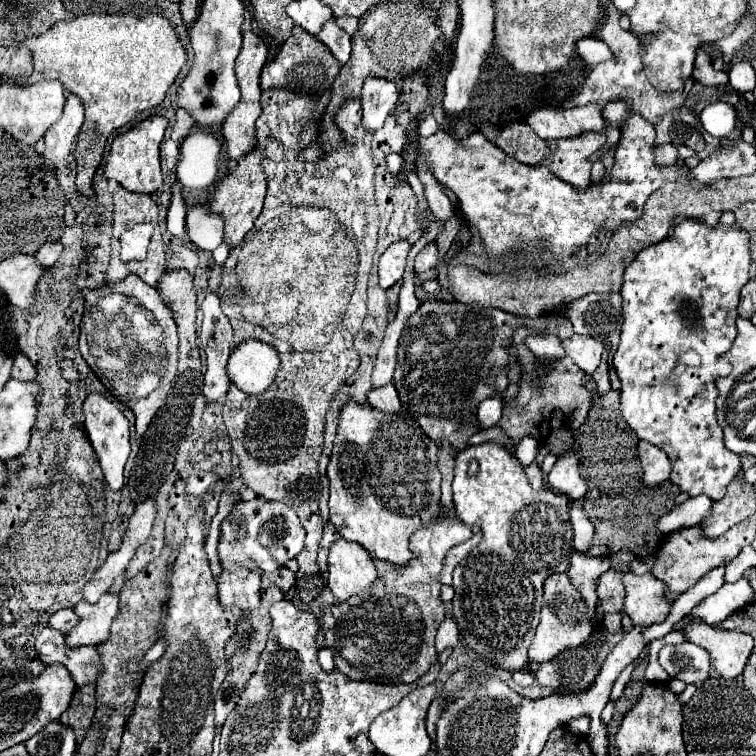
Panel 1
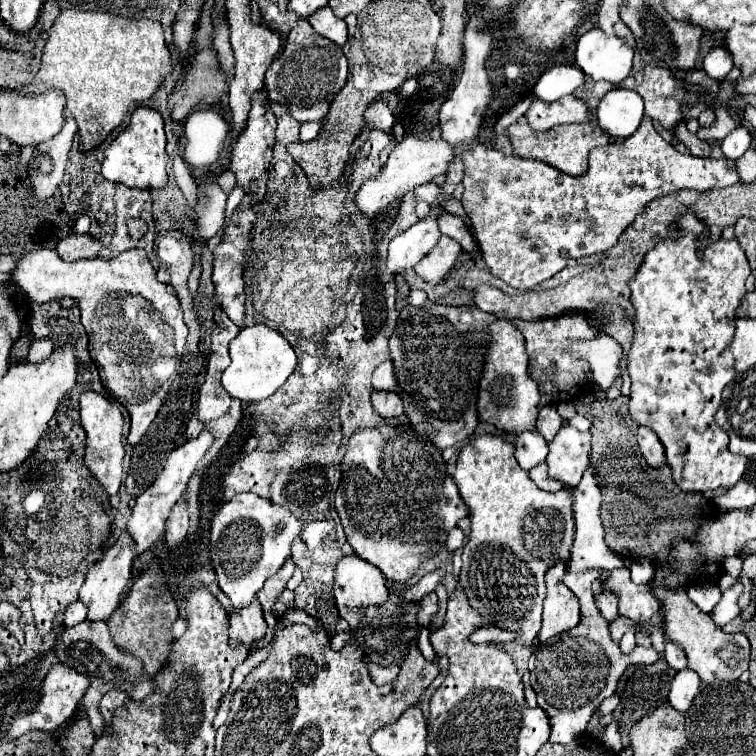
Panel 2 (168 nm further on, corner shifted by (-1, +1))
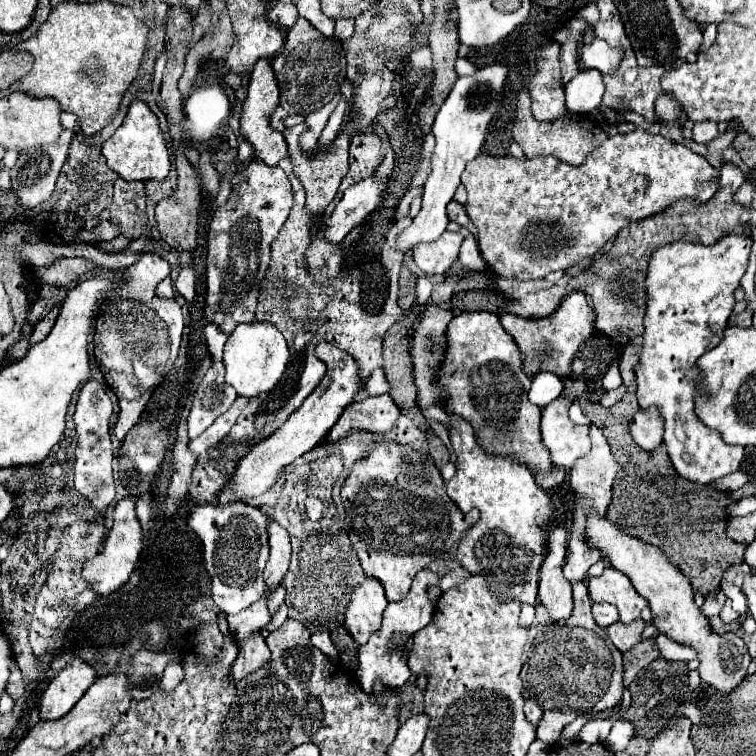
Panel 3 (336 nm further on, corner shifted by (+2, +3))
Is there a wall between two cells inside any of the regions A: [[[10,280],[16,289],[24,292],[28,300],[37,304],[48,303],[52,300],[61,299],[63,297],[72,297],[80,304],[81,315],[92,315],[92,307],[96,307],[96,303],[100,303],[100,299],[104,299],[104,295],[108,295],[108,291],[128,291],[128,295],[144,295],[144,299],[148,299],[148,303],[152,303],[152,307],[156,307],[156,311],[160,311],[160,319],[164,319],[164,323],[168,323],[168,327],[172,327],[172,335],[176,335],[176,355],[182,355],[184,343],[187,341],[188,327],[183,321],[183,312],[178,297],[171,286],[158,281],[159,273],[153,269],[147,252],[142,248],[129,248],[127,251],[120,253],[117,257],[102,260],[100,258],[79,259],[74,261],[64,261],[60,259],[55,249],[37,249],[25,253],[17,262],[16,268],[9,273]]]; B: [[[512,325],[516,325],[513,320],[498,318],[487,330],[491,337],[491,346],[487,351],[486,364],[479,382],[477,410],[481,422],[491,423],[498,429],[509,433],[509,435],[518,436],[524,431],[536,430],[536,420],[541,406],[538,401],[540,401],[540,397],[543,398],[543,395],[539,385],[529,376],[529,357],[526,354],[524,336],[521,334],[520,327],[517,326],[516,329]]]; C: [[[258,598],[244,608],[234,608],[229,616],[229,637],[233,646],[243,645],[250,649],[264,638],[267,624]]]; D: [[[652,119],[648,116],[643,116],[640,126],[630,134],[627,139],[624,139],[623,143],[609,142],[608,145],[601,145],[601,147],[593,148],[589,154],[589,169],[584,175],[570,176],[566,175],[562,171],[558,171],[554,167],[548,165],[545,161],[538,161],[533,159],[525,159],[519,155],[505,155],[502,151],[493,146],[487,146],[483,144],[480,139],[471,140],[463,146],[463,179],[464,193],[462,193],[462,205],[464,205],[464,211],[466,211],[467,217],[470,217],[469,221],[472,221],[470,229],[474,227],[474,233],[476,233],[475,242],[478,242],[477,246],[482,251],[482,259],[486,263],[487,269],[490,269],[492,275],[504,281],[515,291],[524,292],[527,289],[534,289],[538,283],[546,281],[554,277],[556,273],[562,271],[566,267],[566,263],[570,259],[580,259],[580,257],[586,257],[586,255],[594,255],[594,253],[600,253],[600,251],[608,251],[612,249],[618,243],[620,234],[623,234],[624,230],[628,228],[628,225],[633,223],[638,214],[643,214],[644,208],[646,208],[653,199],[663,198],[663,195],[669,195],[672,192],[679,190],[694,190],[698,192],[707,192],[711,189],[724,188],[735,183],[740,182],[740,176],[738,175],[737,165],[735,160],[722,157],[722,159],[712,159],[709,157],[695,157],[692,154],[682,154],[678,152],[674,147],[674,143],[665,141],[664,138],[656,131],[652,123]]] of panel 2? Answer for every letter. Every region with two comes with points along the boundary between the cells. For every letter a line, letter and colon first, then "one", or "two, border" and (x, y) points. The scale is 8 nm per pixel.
A: one
B: one
C: one
D: one

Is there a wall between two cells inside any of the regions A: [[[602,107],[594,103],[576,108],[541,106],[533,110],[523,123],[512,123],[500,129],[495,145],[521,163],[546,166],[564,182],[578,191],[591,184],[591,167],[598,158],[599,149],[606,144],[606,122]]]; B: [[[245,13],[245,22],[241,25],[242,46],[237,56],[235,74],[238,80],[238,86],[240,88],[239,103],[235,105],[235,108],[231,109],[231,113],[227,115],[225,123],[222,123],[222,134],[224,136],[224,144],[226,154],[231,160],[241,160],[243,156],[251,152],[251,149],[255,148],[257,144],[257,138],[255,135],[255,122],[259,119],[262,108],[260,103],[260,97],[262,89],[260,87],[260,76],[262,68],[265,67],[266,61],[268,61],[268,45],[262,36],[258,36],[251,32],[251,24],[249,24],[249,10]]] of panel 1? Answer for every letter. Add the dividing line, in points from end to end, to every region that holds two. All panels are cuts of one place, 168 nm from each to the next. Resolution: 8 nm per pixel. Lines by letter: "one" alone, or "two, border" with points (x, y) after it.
A: two, border (525, 122), (544, 139), (572, 137), (582, 131), (601, 131), (605, 129)
B: one

